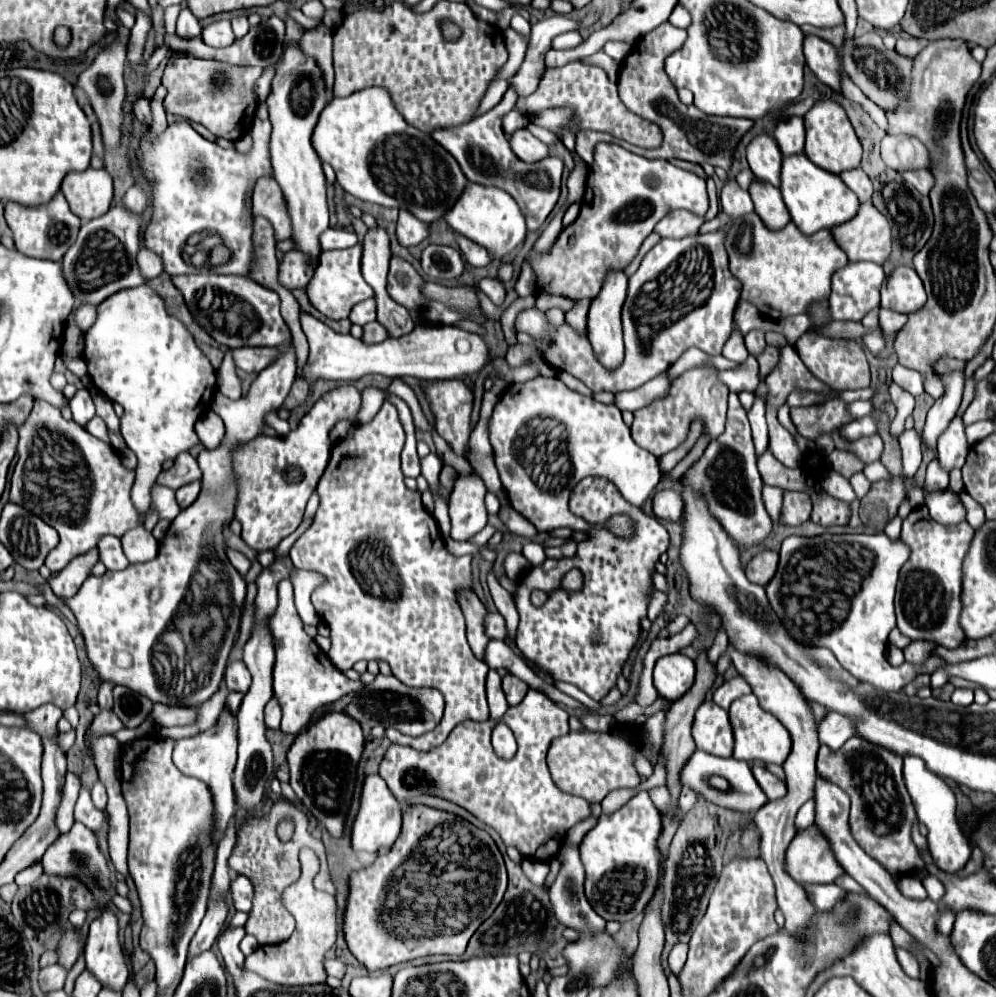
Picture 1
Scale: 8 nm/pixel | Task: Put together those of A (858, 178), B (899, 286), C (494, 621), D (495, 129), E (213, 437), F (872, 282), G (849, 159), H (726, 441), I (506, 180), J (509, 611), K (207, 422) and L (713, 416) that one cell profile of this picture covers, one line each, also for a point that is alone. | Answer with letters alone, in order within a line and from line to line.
A
B
C
D I
E K
F
G
H
J
L

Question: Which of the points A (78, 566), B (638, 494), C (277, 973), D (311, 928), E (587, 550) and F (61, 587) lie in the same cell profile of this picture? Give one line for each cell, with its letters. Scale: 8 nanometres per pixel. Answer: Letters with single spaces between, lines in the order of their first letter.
A F
B
C D
E

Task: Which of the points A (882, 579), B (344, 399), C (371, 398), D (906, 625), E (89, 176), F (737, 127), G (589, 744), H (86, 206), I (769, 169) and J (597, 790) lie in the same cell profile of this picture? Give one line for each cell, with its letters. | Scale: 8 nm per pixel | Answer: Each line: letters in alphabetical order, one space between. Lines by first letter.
A
B
C
D
E H
F
G J
I

